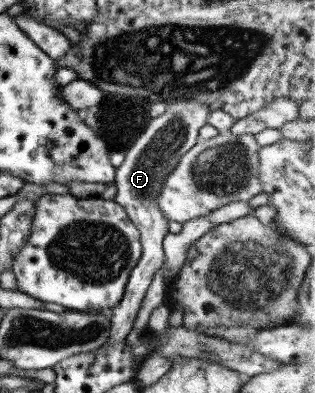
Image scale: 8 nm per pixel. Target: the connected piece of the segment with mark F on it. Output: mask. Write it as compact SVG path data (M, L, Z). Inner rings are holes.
M190 99L168 103L164 113L148 121L144 135L138 136L132 146L124 151L124 161L115 168L112 183L116 187L116 193L113 200L123 207L129 220L138 228L141 254L125 283L122 299L111 309L109 334L101 347L109 347L125 339L133 328L133 321L146 288L156 270L163 265L163 243L164 238L169 234L168 220L162 210L159 210L155 199L165 177L178 164L179 157L197 142L198 129L206 123L209 116L207 107L208 105L200 105Z

